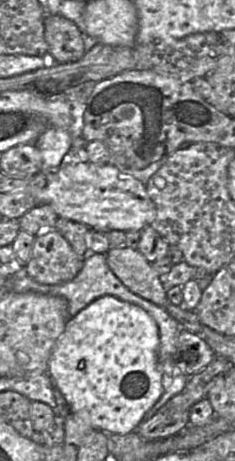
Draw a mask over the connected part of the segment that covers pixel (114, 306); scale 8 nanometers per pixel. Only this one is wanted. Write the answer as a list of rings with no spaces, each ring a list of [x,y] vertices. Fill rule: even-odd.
[[[104,295],[92,301],[75,316],[69,317],[65,325],[65,329],[56,341],[51,353],[47,372],[52,378],[54,385],[57,386],[63,394],[71,412],[76,413],[91,426],[105,432],[106,434],[124,435],[137,429],[137,426],[142,422],[142,420],[144,420],[145,413],[157,402],[163,393],[160,365],[158,362],[158,349],[159,330],[155,320],[138,305],[121,300],[112,295]]]

